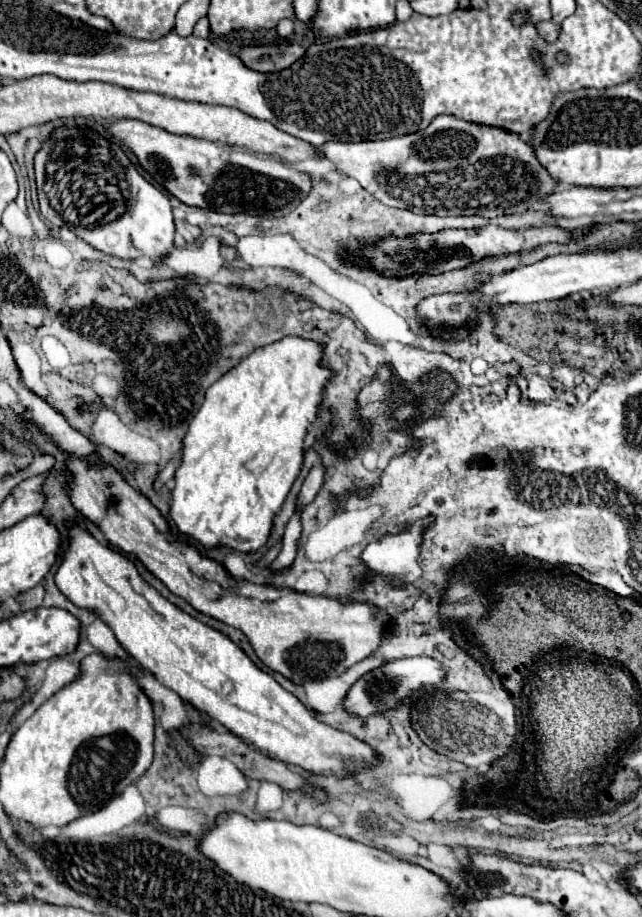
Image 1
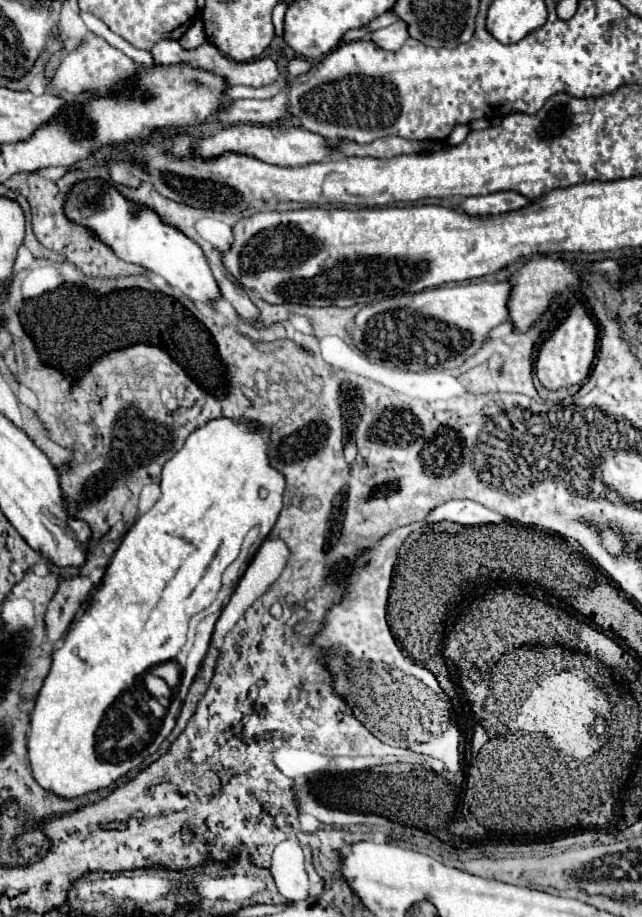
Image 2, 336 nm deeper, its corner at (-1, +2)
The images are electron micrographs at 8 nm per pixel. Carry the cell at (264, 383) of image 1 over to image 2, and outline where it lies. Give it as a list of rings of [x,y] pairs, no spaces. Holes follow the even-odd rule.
[[[213,419],[191,433],[181,451],[163,465],[161,497],[123,537],[105,569],[101,585],[91,593],[83,613],[63,635],[61,647],[53,651],[51,669],[37,693],[35,709],[31,713],[29,761],[33,777],[41,787],[59,797],[79,797],[109,787],[131,769],[139,769],[175,727],[185,695],[207,655],[213,627],[227,605],[227,601],[217,601],[221,575],[227,565],[239,557],[247,531],[261,525],[261,535],[251,547],[251,553],[255,553],[267,539],[281,511],[285,479],[269,465],[267,443],[269,431],[257,423]],[[259,493],[265,493],[267,497],[261,499]],[[181,651],[183,673],[179,691],[165,715],[155,717],[143,697],[141,677],[151,667],[177,659]]]

